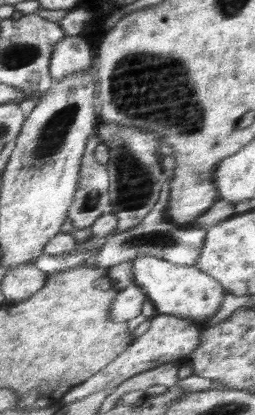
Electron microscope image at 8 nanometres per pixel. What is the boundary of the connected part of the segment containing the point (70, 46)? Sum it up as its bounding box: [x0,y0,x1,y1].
[49,35,95,81]

